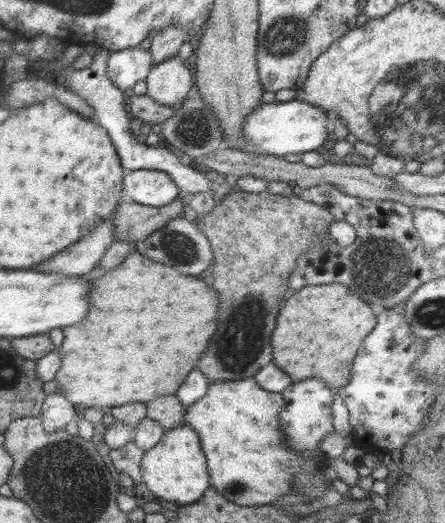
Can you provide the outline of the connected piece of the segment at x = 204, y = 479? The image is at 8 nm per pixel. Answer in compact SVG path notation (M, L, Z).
M186 426L177 427L164 432L158 443L143 452L140 457L140 476L146 489L158 499L166 502L174 502L177 505L192 505L202 497L202 494L210 487L208 471L206 470L206 458L201 452L197 433Z

